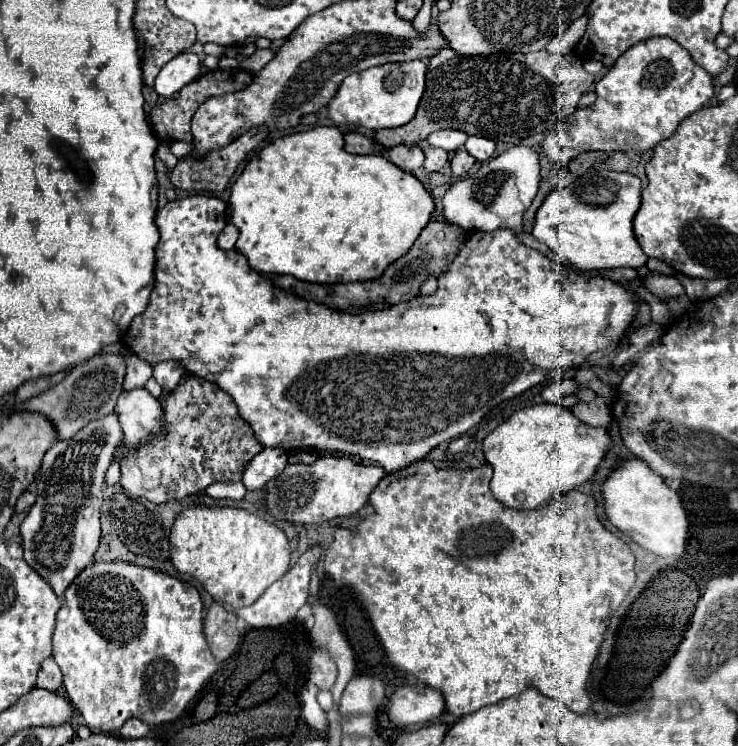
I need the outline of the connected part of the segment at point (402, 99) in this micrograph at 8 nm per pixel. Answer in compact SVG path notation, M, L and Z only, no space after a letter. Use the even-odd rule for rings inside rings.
M423 60L393 62L363 72L355 72L343 80L337 96L327 106L329 116L335 124L357 124L371 130L403 126L417 112L419 100L425 90L425 74L427 64Z

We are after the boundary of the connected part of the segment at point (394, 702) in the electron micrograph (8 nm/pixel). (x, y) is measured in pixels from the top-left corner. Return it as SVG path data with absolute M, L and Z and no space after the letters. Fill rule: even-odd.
M427 684L399 686L389 698L389 720L397 726L429 722L437 718L443 710L443 694Z

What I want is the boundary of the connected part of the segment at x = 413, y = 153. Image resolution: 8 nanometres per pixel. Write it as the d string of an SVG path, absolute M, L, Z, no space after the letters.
M395 146L389 150L389 160L401 170L415 172L423 166L423 150L419 146Z

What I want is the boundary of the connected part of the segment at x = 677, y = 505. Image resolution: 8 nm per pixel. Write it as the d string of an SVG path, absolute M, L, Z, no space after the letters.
M639 458L621 460L601 484L601 494L607 520L641 548L665 558L681 558L685 554L689 520L681 498L647 466L647 462Z

